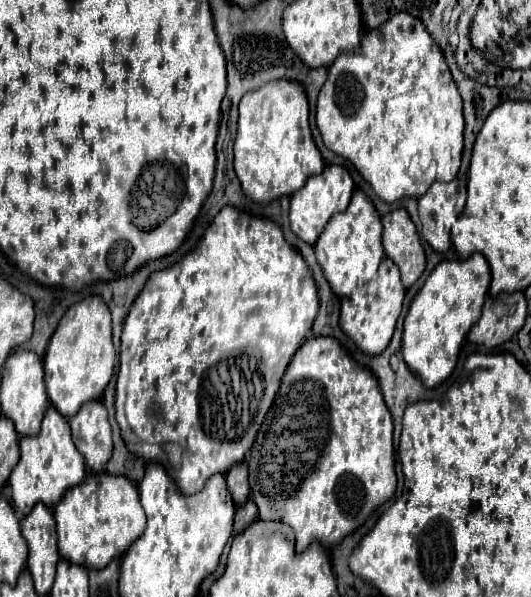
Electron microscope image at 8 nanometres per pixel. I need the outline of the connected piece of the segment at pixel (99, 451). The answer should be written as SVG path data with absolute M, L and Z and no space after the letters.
M90 401L70 419L72 439L92 473L102 473L112 453L112 431L102 401Z

